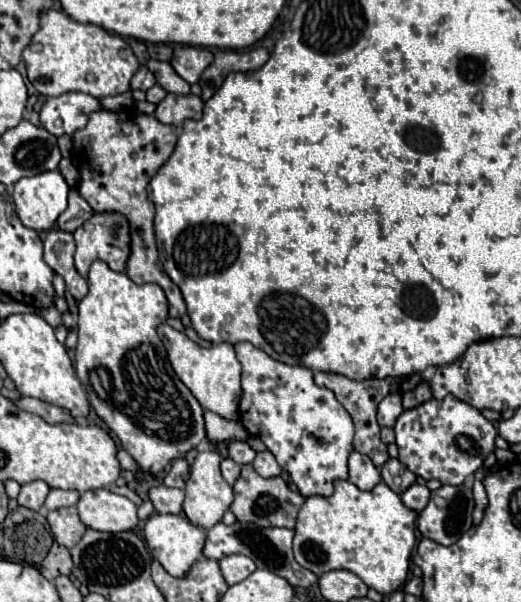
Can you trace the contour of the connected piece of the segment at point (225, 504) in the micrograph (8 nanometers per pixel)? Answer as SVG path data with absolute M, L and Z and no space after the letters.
M201 451L201 453L197 453L197 457L195 457L195 461L191 465L191 475L189 475L187 485L185 485L185 489L187 489L187 503L183 503L183 511L185 511L187 519L193 525L199 525L203 529L209 529L215 523L219 523L223 513L233 503L233 489L221 477L219 463L221 463L221 457L215 451Z

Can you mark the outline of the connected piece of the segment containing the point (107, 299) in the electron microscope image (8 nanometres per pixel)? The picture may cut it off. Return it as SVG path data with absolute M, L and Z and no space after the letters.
M95 261L89 269L89 293L79 301L75 373L85 387L91 407L107 423L123 449L135 459L143 473L161 473L171 459L183 457L205 439L203 409L191 391L177 379L167 351L157 335L157 327L167 319L167 299L157 283L137 285L125 273L109 269L105 261Z

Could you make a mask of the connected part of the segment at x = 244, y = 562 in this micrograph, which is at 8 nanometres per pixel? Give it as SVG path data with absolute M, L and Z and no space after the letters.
M227 555L225 559L219 561L219 567L229 585L235 585L235 583L247 579L257 569L255 563L245 555Z

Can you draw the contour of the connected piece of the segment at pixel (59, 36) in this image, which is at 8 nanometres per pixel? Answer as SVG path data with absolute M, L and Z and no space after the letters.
M41 11L41 29L33 35L23 51L27 77L31 85L45 97L57 97L67 91L81 91L97 99L127 93L129 81L139 69L139 61L129 45L103 27L91 23L77 23L63 11Z

